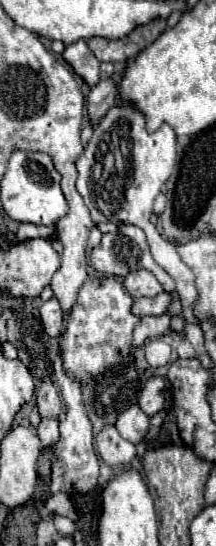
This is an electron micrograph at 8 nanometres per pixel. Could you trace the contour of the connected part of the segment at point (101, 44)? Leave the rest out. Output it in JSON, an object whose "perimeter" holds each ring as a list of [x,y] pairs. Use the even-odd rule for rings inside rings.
{"perimeter":[[[154,20],[152,24],[138,26],[126,38],[120,40],[92,38],[88,40],[88,46],[100,62],[128,62],[140,50],[150,46],[164,30],[166,30],[166,20]]]}

